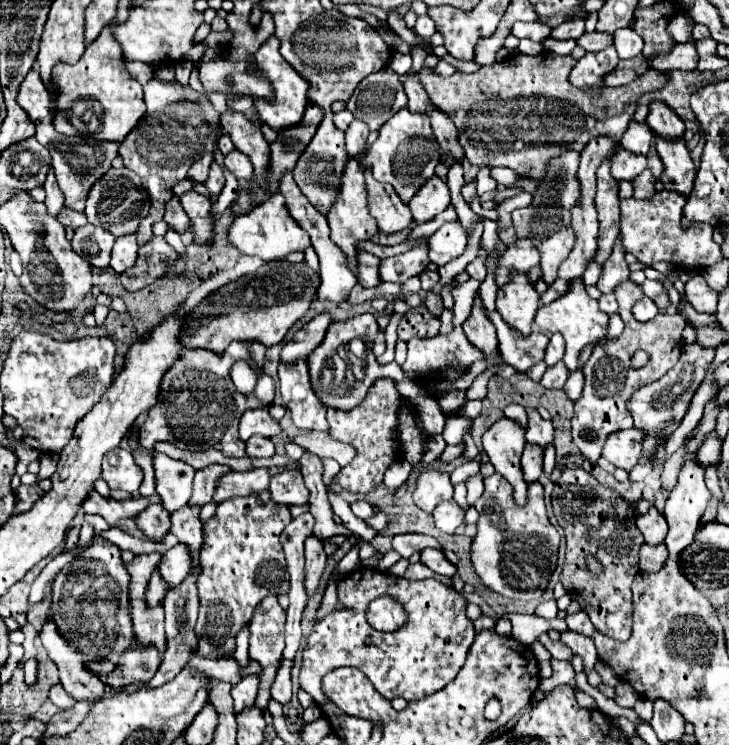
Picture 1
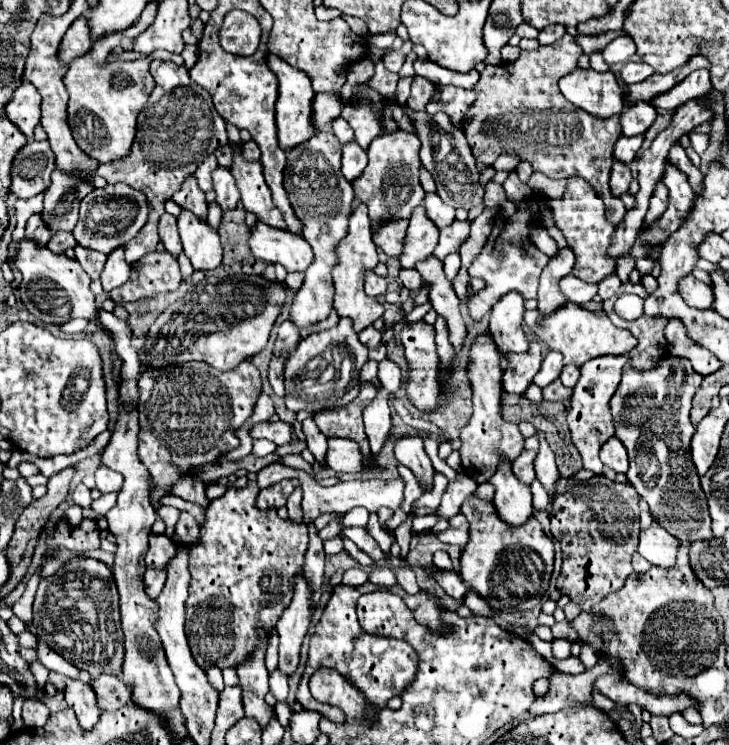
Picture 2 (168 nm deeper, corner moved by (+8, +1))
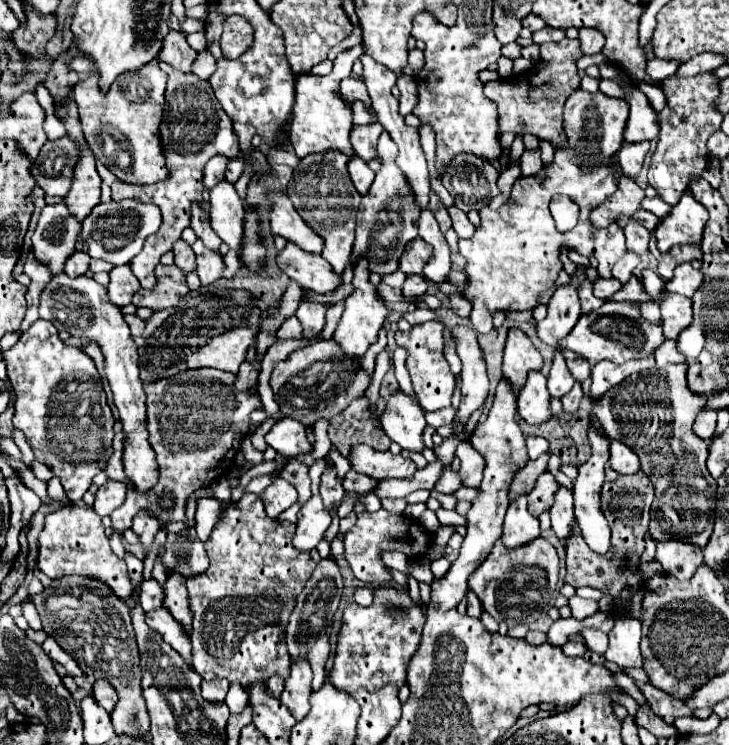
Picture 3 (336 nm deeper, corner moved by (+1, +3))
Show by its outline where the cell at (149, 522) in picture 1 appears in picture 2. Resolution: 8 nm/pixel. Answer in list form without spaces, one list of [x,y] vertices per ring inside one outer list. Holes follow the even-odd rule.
[[[149,534],[149,550],[145,556],[147,566],[151,568],[165,568],[175,546],[165,534]]]

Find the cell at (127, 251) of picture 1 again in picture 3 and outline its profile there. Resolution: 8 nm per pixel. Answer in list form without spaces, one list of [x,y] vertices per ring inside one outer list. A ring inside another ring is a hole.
[[[116,266],[110,272],[110,284],[108,284],[108,300],[122,308],[132,302],[132,296],[140,290],[138,278],[130,272],[130,266]]]

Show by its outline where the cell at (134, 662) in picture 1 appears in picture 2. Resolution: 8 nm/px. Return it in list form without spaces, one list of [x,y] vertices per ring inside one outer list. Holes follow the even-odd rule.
[[[101,674],[91,680],[91,686],[97,694],[97,704],[101,710],[117,710],[131,700],[131,686],[127,686],[121,676]]]

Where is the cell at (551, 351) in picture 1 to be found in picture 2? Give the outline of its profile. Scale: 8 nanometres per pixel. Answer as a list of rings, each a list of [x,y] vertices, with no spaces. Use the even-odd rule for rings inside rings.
[[[551,350],[551,352],[543,358],[543,364],[541,364],[541,368],[539,368],[537,376],[535,376],[535,384],[537,384],[539,388],[551,384],[551,382],[561,374],[561,368],[563,368],[561,354],[555,352],[555,350]]]

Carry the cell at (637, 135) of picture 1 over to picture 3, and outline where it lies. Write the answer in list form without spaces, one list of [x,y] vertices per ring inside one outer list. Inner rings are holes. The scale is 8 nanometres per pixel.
[[[624,144],[620,154],[618,154],[618,164],[624,176],[628,178],[636,178],[642,170],[644,164],[644,156],[650,150],[650,144]]]

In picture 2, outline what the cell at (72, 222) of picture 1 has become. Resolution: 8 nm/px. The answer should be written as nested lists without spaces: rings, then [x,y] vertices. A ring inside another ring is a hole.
[[[57,230],[51,240],[49,240],[49,248],[55,250],[55,252],[65,252],[67,248],[73,248],[77,242],[73,238],[73,232],[67,232],[67,230]]]

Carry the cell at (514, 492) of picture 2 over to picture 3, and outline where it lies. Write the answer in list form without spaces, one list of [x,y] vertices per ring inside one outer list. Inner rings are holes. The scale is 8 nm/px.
[[[520,496],[516,502],[510,504],[506,512],[502,544],[508,550],[514,550],[514,548],[530,544],[538,536],[540,536],[540,522],[534,516],[530,516],[526,508],[526,496]]]

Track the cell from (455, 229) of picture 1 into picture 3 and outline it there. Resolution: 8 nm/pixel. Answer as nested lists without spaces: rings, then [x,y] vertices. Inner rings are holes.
[[[576,90],[564,106],[564,132],[568,142],[556,148],[554,160],[532,176],[520,176],[512,186],[510,200],[500,210],[480,210],[482,224],[476,228],[476,234],[470,240],[458,242],[458,252],[466,258],[466,274],[470,278],[466,296],[474,304],[470,320],[476,332],[488,334],[492,330],[494,312],[534,310],[538,296],[554,284],[562,270],[562,250],[574,250],[582,256],[594,254],[600,278],[612,278],[612,266],[626,252],[624,230],[612,224],[602,232],[590,232],[586,216],[594,204],[602,204],[618,188],[620,170],[614,172],[612,156],[624,144],[626,120],[626,100],[608,98],[602,92],[588,94]],[[554,194],[566,194],[580,206],[580,220],[570,232],[562,234],[554,226],[548,210]]]

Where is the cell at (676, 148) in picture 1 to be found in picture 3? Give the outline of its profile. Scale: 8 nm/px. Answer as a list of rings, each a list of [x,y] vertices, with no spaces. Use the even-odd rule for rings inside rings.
[[[686,192],[686,196],[682,196],[682,200],[666,218],[662,218],[662,224],[658,224],[654,230],[658,238],[658,250],[670,250],[672,246],[684,244],[700,244],[706,220],[706,208],[702,208],[702,204],[698,204],[694,196]]]

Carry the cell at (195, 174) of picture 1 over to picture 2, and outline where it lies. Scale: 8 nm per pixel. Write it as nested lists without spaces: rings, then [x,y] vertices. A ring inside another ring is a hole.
[[[187,176],[181,184],[181,190],[173,196],[173,200],[179,206],[187,206],[187,210],[193,210],[195,214],[207,214],[207,202],[203,190],[197,186],[195,176]]]

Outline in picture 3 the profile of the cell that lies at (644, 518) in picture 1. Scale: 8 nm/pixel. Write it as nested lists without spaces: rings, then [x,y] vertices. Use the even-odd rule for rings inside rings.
[[[680,540],[662,542],[656,548],[656,560],[662,564],[666,574],[678,580],[690,580],[698,566],[702,566],[702,548]]]

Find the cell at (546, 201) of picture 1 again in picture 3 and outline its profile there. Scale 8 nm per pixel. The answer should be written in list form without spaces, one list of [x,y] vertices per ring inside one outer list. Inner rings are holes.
[[[582,274],[572,276],[572,282],[568,286],[558,288],[548,304],[548,316],[542,322],[538,322],[540,328],[536,326],[540,340],[550,344],[556,350],[560,348],[558,340],[570,334],[570,330],[574,328],[574,324],[578,322],[578,318],[582,314],[580,302],[576,296],[576,288],[580,282],[584,282]]]

